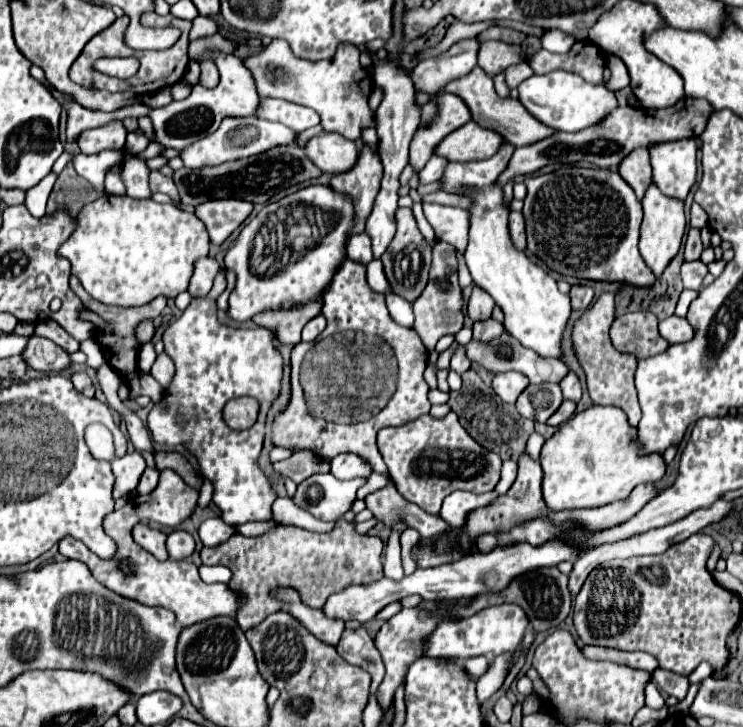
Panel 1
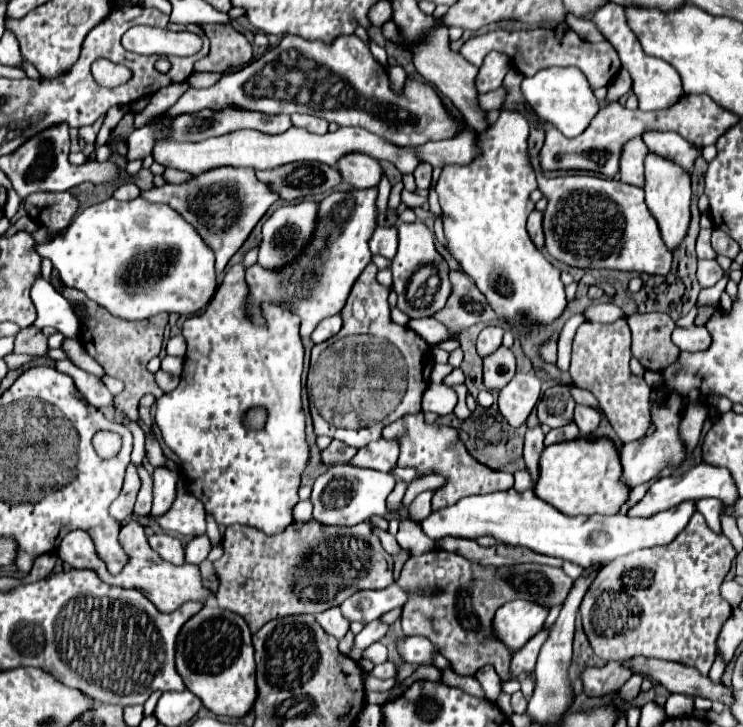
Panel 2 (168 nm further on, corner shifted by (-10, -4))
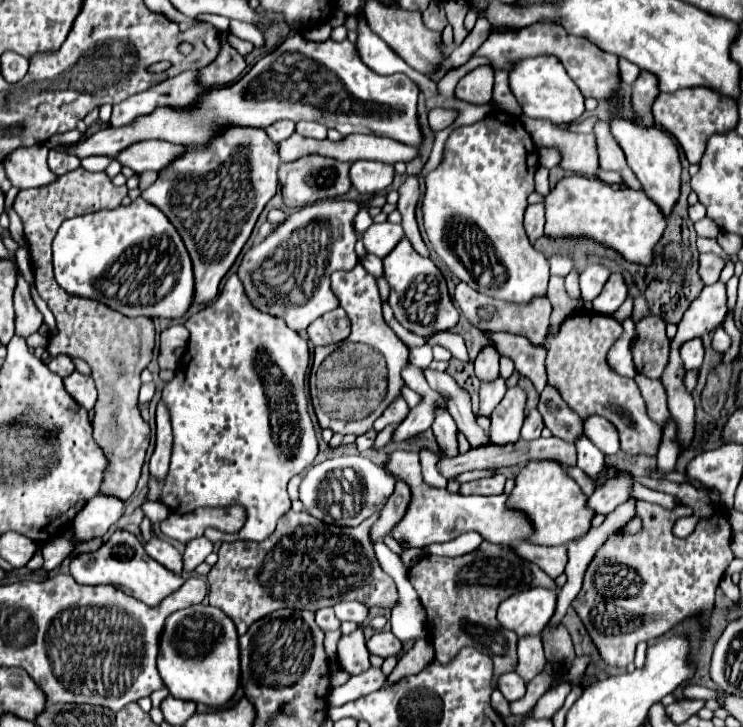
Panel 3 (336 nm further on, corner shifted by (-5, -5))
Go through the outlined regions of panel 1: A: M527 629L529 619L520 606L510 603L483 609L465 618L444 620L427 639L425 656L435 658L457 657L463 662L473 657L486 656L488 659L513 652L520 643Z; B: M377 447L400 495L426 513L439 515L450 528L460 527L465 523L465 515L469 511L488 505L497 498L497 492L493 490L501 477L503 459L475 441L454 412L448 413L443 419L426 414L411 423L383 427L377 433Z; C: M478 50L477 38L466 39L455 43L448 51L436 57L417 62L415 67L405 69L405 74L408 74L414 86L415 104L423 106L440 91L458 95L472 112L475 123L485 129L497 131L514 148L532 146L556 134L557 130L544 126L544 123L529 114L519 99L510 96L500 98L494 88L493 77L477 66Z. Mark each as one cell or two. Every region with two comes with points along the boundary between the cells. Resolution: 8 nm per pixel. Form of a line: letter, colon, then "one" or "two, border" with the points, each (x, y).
A: one
B: two, border (492, 490), (480, 494), (463, 489), (454, 490), (441, 502), (439, 514)
C: two, border (477, 66), (474, 66), (466, 74), (453, 78), (443, 90)

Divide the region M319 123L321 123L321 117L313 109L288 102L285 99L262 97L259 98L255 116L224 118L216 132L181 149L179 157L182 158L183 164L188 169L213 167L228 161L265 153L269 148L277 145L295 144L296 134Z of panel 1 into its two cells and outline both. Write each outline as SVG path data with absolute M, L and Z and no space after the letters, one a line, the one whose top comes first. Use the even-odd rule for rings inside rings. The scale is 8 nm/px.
M273 97L259 98L255 116L282 123L297 134L321 123L320 115L313 109Z
M229 116L222 120L222 124L212 135L208 135L208 137L204 137L204 139L200 139L192 143L192 145L181 149L179 157L182 158L183 164L188 169L213 167L228 161L245 159L259 153L265 153L269 148L277 145L295 144L296 134L296 132L292 132L289 127L282 125L282 123L259 119L258 116Z

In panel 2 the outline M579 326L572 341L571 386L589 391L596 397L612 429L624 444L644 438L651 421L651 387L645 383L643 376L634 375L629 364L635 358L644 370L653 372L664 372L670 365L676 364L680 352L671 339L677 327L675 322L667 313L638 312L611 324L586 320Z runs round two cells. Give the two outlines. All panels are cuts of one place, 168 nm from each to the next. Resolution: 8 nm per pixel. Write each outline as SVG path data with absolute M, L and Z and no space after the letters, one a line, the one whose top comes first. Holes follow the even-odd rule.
M641 313L627 317L631 331L631 353L644 370L664 372L680 355L671 335L677 327L667 313Z
M627 318L611 324L586 320L579 326L572 341L571 386L589 391L596 397L612 429L624 444L644 438L651 421L651 387L645 383L643 376L634 375L629 365L633 356Z

